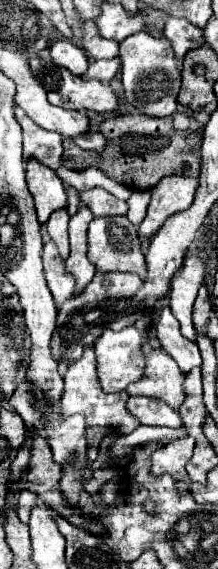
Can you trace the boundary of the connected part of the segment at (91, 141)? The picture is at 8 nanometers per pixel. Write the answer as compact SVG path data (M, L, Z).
M100 133L74 137L74 143L76 143L80 149L86 149L86 151L98 151L98 149L102 149L102 145L106 145L106 141L102 141L102 135L100 135Z

